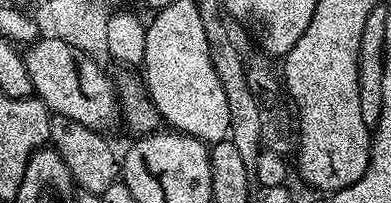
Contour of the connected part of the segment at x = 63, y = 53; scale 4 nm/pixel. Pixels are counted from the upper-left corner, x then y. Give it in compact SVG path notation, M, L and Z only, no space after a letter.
M38 38L26 48L23 60L25 69L29 69L29 81L33 81L33 92L42 99L47 108L56 115L64 115L81 125L91 127L94 131L102 132L103 127L111 127L117 123L121 108L117 98L117 87L105 72L99 68L100 61L79 48L71 47L65 41L57 39Z

